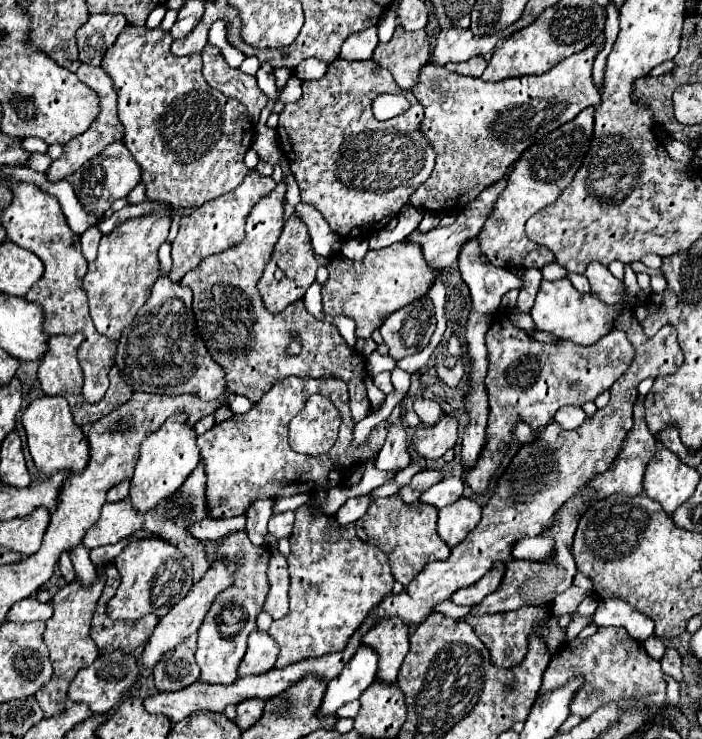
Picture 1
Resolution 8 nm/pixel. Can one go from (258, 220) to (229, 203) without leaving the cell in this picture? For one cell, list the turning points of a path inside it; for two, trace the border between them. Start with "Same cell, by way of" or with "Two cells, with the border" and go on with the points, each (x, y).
Two cells, with the border (228, 248), (242, 241), (242, 238), (245, 236), (245, 225), (249, 213), (263, 197), (272, 193), (277, 185)

